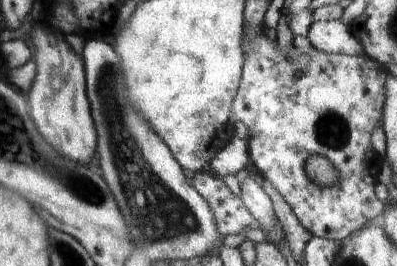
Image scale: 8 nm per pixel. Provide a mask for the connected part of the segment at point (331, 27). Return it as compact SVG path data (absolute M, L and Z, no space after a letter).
M339 20L313 22L306 38L314 50L326 54L367 55L350 32L348 25Z

